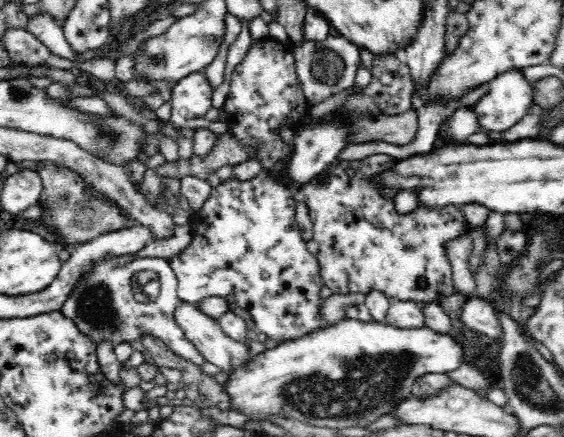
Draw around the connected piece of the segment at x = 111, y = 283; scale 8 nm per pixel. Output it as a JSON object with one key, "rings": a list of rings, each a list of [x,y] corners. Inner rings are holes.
{"rings":[[[134,255],[106,258],[104,262],[100,262],[94,268],[94,272],[90,276],[84,276],[76,284],[76,289],[71,293],[70,299],[64,304],[60,312],[72,318],[75,324],[78,324],[80,332],[92,336],[96,341],[96,346],[104,341],[116,345],[120,342],[126,342],[126,340],[139,340],[142,338],[142,334],[154,334],[168,346],[174,355],[180,356],[180,359],[196,364],[201,368],[206,363],[206,360],[202,357],[196,345],[188,340],[180,326],[174,321],[174,310],[180,304],[180,299],[177,296],[177,284],[176,273],[172,269],[169,260],[134,257]]]}

